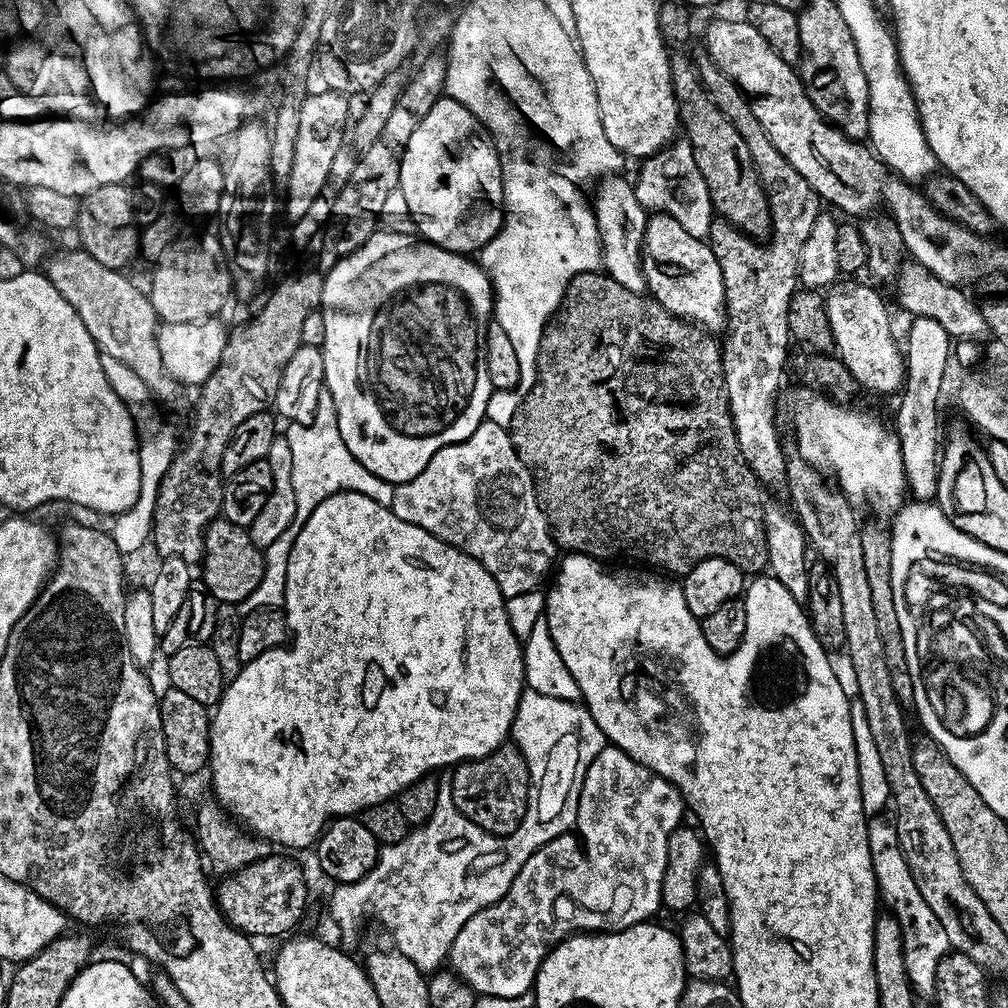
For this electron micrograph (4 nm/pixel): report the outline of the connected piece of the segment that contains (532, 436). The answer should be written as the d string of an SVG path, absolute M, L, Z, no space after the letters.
M600 270L580 272L575 276L562 294L563 300L560 321L550 325L540 336L540 353L536 355L534 365L536 381L528 393L523 393L520 408L514 414L510 429L514 450L518 458L522 458L526 470L530 470L532 481L536 483L540 509L544 511L557 545L565 553L595 556L605 562L615 561L616 555L645 560L648 563L645 565L668 574L687 574L706 558L722 558L726 562L734 562L734 566L738 566L745 574L763 573L768 566L764 529L766 499L760 493L762 485L759 478L750 470L746 458L742 458L742 450L738 446L734 422L728 409L728 396L724 392L724 362L717 337L689 324L680 316L670 314L651 295L618 286L612 276Z

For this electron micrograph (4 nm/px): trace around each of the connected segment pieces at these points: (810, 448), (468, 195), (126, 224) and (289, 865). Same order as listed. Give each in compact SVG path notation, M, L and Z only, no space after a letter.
M808 394L804 404L796 408L796 428L800 431L800 437L796 440L795 451L807 464L811 464L821 470L830 471L836 475L835 483L841 492L853 502L859 502L869 496L876 512L880 516L895 517L900 509L905 507L907 478L903 470L902 446L896 437L895 431L886 423L883 424L876 416L867 416L856 408L848 408L847 403L837 402L824 394Z
M442 98L434 102L430 114L422 118L418 130L410 137L410 146L402 158L402 174L398 191L406 197L410 206L416 232L429 244L437 244L451 252L476 254L498 234L504 223L504 214L499 207L487 208L487 204L499 205L504 198L504 175L495 143L486 135L483 127L456 100Z
M111 184L83 197L76 210L74 232L80 235L79 247L88 252L94 262L102 262L107 268L127 269L127 264L140 252L141 233L132 210L131 191L124 184Z
M273 854L264 860L255 860L252 864L246 864L242 870L225 875L220 885L215 885L216 903L225 921L249 938L257 938L256 936L287 937L291 933L288 931L304 916L304 907L308 904L308 880L304 877L303 870L288 857L291 855L280 855L284 856Z

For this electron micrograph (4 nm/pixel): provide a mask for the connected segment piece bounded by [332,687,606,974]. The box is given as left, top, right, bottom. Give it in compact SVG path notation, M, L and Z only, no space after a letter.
M525 687L516 707L514 740L528 763L528 783L531 800L522 818L522 822L509 836L495 836L483 832L477 824L469 820L458 807L458 801L452 797L451 783L441 783L438 790L438 806L425 824L409 831L408 836L397 844L381 847L380 859L375 869L353 884L336 884L332 892L332 920L344 931L344 936L352 940L360 928L360 919L364 916L364 900L380 908L380 920L392 931L391 943L418 966L421 972L431 974L447 961L448 952L462 926L478 910L498 902L510 890L510 882L522 870L526 858L542 846L564 832L571 832L576 826L578 802L590 762L604 749L606 741L598 722L588 713L583 703L562 698L550 698L538 694L538 690Z

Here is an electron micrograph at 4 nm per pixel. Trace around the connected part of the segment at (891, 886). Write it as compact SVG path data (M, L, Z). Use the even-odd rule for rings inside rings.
M893 811L872 814L868 819L868 841L870 842L872 868L875 870L877 891L881 900L889 907L891 915L899 922L903 934L903 954L906 958L907 976L913 991L919 997L930 998L936 993L937 968L941 958L950 950L949 939L934 912L922 898L913 872L902 854L898 842L897 818Z

